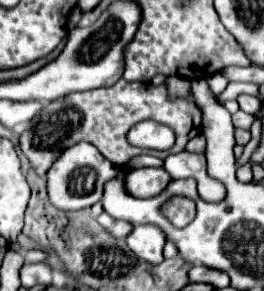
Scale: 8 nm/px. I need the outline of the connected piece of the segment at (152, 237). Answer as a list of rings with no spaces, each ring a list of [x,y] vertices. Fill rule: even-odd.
[[[154,224],[134,226],[126,242],[132,248],[132,252],[136,252],[136,256],[148,260],[150,264],[160,264],[164,260],[162,250],[166,244],[166,234]]]

